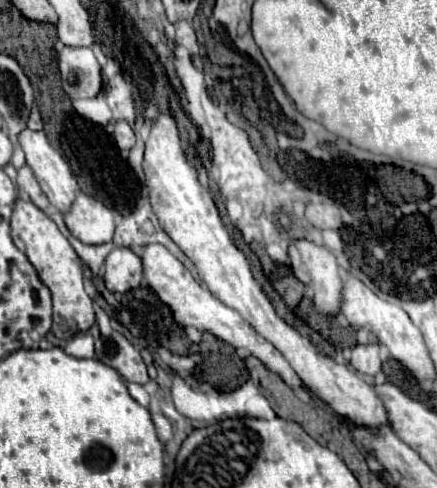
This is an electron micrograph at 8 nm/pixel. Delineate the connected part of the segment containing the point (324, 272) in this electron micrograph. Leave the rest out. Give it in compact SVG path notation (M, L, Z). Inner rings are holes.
M291 240L289 260L293 274L313 288L315 308L325 314L339 312L341 272L335 256L311 240Z

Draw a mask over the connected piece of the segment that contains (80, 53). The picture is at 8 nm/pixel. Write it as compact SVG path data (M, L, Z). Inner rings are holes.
M63 46L59 54L59 72L63 90L71 100L95 98L101 90L101 68L91 48Z

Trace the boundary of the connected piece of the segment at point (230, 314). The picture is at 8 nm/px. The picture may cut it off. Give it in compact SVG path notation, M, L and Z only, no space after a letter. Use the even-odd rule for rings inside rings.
M149 244L149 246L143 248L141 258L143 258L143 270L145 270L145 280L149 282L149 288L173 310L175 320L183 326L192 344L198 344L201 341L202 332L209 332L215 338L231 344L233 348L245 348L245 350L249 350L271 372L279 374L287 386L291 386L295 390L297 388L305 390L305 384L295 374L295 370L289 366L289 362L283 358L283 354L273 344L269 344L261 334L257 334L257 330L247 320L243 320L237 310L225 306L223 302L219 302L205 286L201 286L191 276L191 272L165 246L161 246L161 244ZM198 330L201 330L201 334Z

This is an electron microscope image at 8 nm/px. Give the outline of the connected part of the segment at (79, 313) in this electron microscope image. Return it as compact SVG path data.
M19 200L11 216L11 236L15 246L23 250L29 262L35 266L41 282L53 294L53 314L59 316L59 318L53 318L53 328L51 328L53 334L57 338L67 340L77 332L87 332L95 324L93 300L87 296L83 286L81 260L75 254L69 240L59 232L55 222L43 210L39 210L33 202Z

